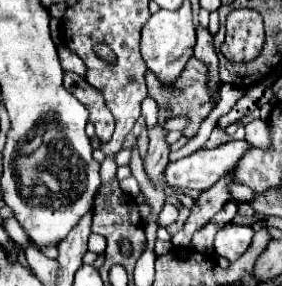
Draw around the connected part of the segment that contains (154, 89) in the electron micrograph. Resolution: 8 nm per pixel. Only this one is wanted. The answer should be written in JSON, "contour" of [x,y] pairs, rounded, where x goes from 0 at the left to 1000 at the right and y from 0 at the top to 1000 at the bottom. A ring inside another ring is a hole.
{"contour":[[[681,199],[652,248],[638,255],[638,269],[624,269],[610,290],[574,290],[539,248],[518,255],[518,290],[525,290],[525,332],[553,353],[560,381],[603,381],[610,388],[610,409],[638,409],[652,402],[667,416],[667,437],[652,444],[645,472],[652,479],[688,479],[702,465],[702,444],[709,430],[738,409],[738,395],[759,381],[759,353],[745,346],[738,332],[738,241],[730,241],[730,220],[702,213],[695,199]]]}

